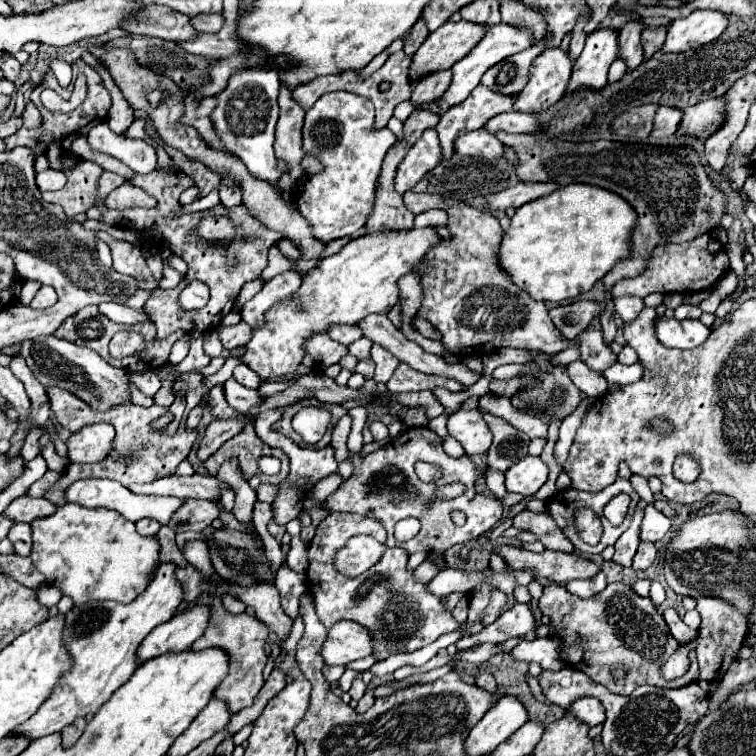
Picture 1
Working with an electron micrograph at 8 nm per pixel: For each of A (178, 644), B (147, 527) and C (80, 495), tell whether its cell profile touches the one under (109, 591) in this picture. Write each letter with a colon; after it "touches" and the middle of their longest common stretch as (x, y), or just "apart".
A: apart
B: touches (142, 535)
C: touches (103, 507)

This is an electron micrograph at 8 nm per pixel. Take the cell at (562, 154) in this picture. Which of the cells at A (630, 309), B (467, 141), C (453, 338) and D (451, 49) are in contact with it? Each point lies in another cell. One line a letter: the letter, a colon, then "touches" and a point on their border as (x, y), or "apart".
A: touches (613, 305)
B: touches (500, 140)
C: touches (603, 339)
D: apart

